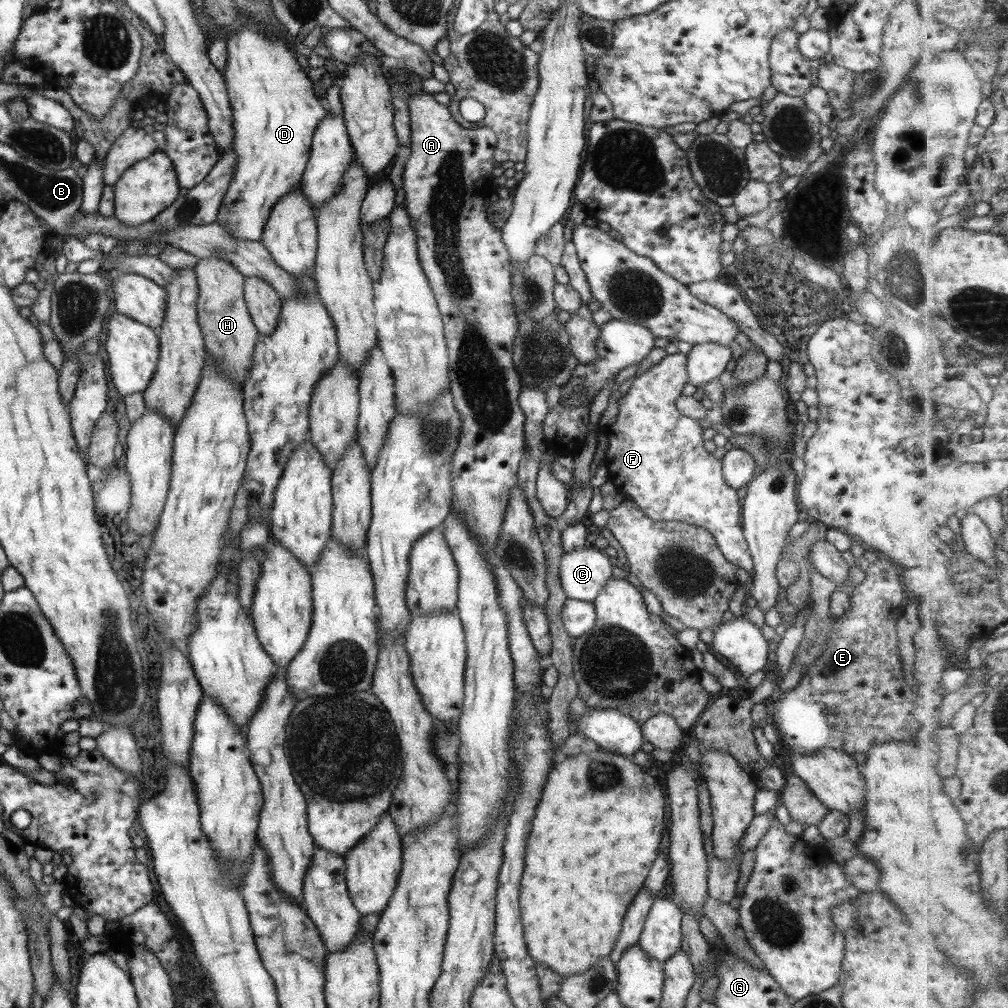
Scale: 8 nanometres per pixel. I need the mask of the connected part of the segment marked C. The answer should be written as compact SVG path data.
M591 545L563 552L559 559L560 585L569 599L593 602L611 578L613 560Z

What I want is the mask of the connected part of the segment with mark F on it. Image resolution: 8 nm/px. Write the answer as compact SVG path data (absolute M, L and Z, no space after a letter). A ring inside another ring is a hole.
M680 352L667 354L655 366L641 368L645 374L635 378L628 393L617 400L615 423L602 430L607 437L604 454L606 472L615 489L624 498L633 501L649 520L679 521L708 530L723 558L740 566L751 576L752 558L743 536L737 493L724 482L722 462L703 449L703 428L696 420L681 416L675 409L675 399L681 395L683 386L688 384L685 360L686 356Z

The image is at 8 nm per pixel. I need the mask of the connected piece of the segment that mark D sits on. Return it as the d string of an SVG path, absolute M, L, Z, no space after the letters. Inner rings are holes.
M245 24L237 29L235 35L227 39L226 51L226 67L222 77L232 108L232 144L237 157L228 187L222 194L216 223L235 239L261 242L273 205L300 186L313 133L326 115L327 107L311 89L311 81L299 69L290 48L282 40L262 34L256 24Z

